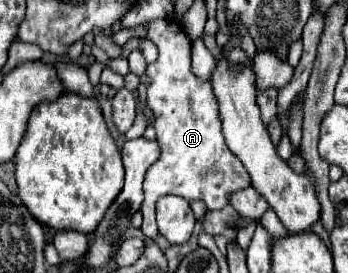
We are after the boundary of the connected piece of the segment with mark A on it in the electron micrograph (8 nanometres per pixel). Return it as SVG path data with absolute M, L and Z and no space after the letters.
M158 18L158 20L148 22L146 36L158 46L158 52L160 52L158 60L148 64L150 82L146 84L146 100L154 112L154 128L156 128L156 142L160 146L160 158L146 172L146 180L144 180L144 194L146 196L144 196L144 202L140 208L144 214L142 232L146 238L154 240L158 236L154 210L156 210L156 200L160 196L176 194L188 202L202 200L202 202L206 202L208 210L222 210L228 204L228 194L232 194L234 190L240 190L244 186L250 186L250 176L248 176L246 168L242 166L242 162L230 152L230 148L224 142L222 120L218 114L218 102L212 94L210 82L200 80L192 72L192 42L190 42L188 34L184 32L184 28L176 20Z

